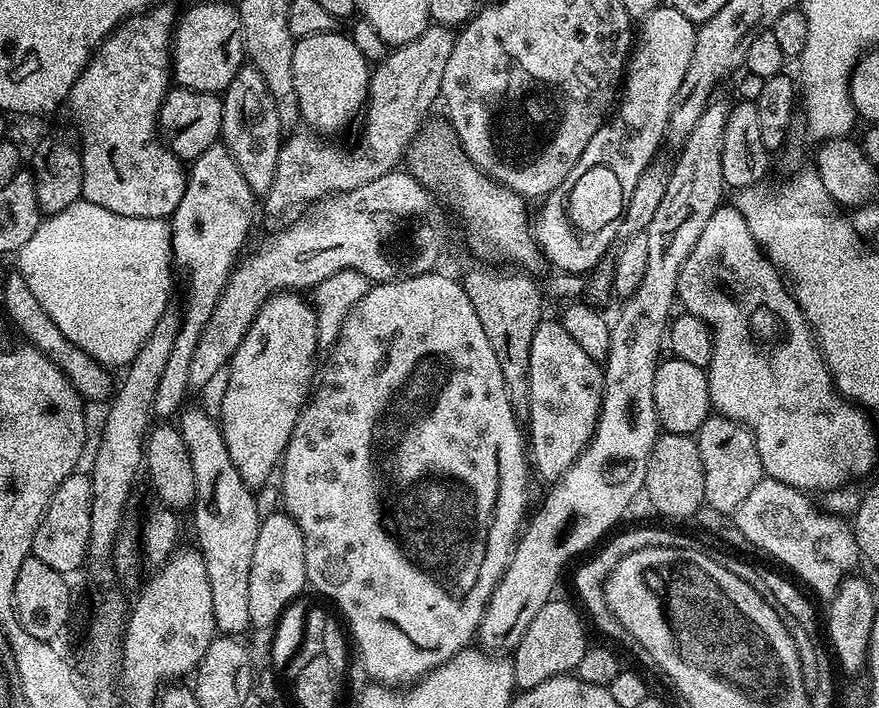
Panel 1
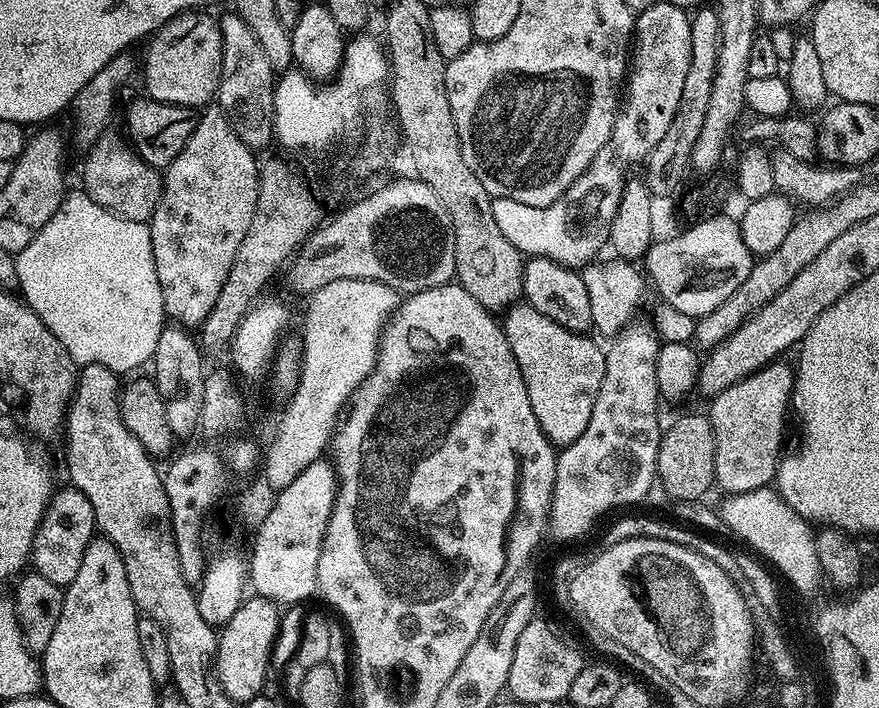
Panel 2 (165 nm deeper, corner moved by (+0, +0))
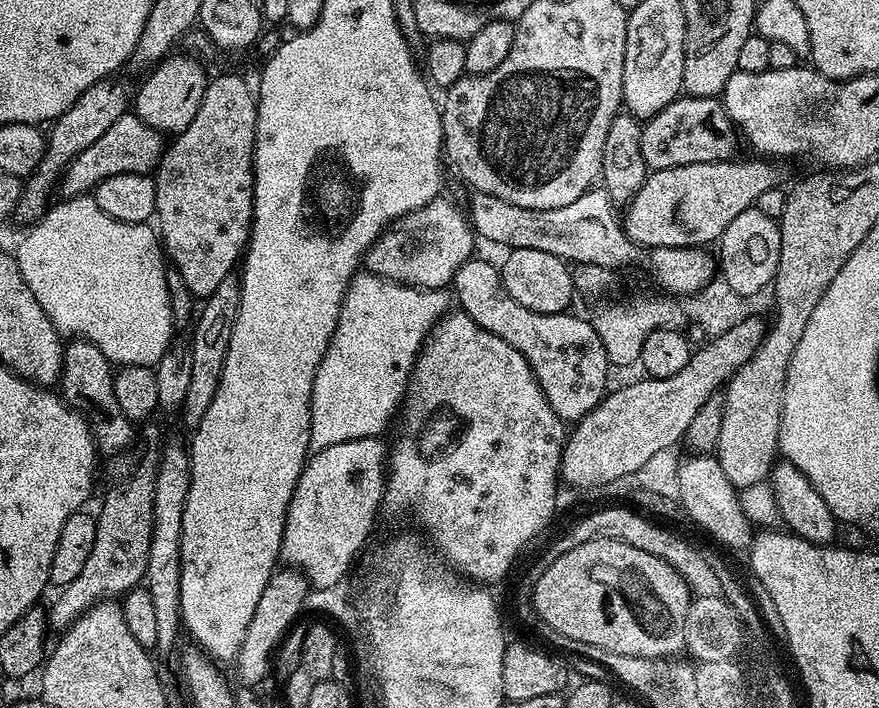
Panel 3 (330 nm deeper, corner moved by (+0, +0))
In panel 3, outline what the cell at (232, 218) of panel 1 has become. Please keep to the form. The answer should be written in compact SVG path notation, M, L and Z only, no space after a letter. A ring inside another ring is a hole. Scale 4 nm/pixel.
M213 75L206 86L202 106L198 106L198 114L194 114L194 122L173 139L176 140L173 144L171 141L165 147L164 155L154 169L154 220L158 225L162 251L171 267L182 274L186 290L196 298L214 294L222 278L233 275L244 249L248 247L254 206L252 163L256 157L256 101L253 85L251 88L242 77Z

